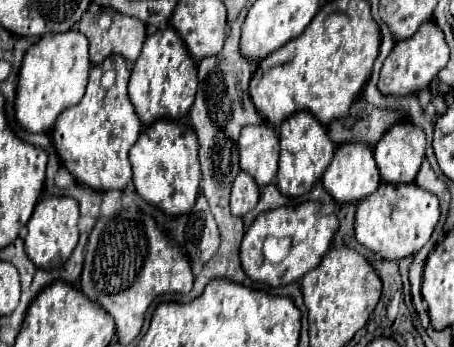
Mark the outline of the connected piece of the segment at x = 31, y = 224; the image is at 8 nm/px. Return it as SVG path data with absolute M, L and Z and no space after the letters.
M43 196L35 206L33 216L27 222L27 236L25 236L25 252L37 264L37 268L53 270L65 264L79 240L79 204L69 196Z

